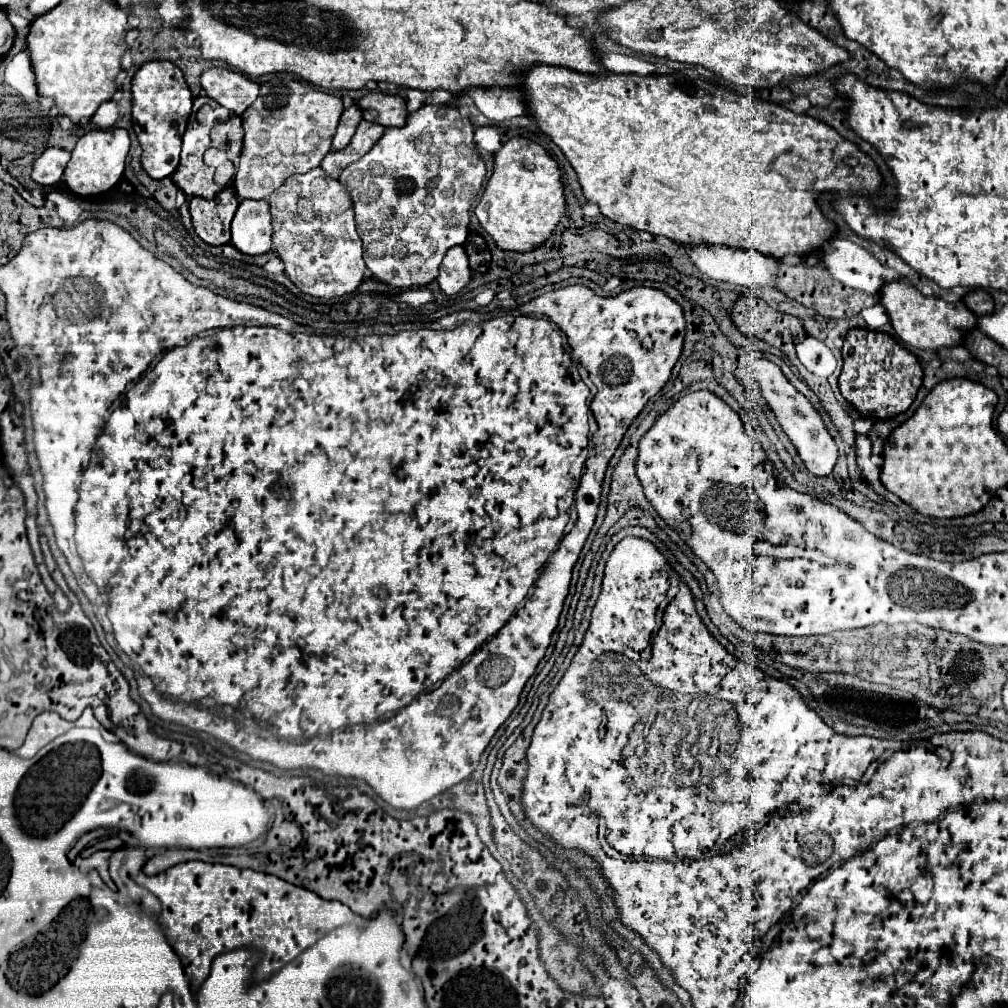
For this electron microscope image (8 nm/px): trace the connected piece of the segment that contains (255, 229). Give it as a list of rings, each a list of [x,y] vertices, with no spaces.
[[[242,200],[232,220],[232,244],[250,256],[266,254],[272,250],[272,224],[270,206],[266,200]]]

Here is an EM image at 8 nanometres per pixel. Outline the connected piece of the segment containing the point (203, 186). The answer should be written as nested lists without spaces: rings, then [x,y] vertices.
[[[191,118],[184,136],[182,136],[180,162],[176,169],[177,172],[172,174],[172,180],[186,196],[214,198],[224,186],[228,186],[232,182],[232,172],[230,172],[230,176],[226,174],[224,180],[216,182],[216,178],[214,178],[216,170],[204,163],[203,155],[208,148],[212,147],[210,138],[212,127],[202,126]]]

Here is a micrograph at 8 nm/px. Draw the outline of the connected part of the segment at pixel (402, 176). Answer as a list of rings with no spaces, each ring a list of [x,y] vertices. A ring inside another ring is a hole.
[[[448,104],[422,106],[408,116],[408,126],[386,128],[384,136],[360,160],[348,164],[340,182],[352,196],[356,230],[364,246],[364,262],[376,280],[394,288],[426,286],[438,278],[440,262],[452,246],[464,244],[470,224],[470,208],[482,188],[486,166],[472,140],[474,126]]]

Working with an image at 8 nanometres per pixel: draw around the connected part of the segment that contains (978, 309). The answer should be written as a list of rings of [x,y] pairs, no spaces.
[[[974,290],[966,294],[964,304],[978,316],[990,316],[994,312],[994,300],[986,290]]]

